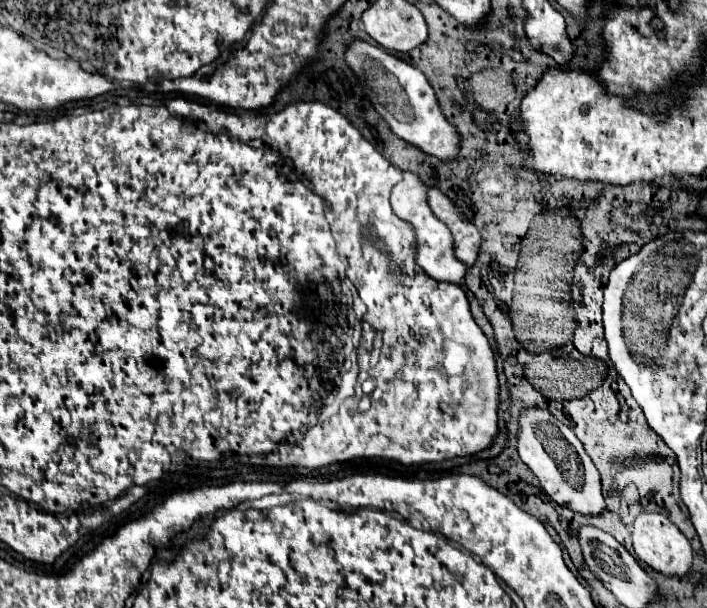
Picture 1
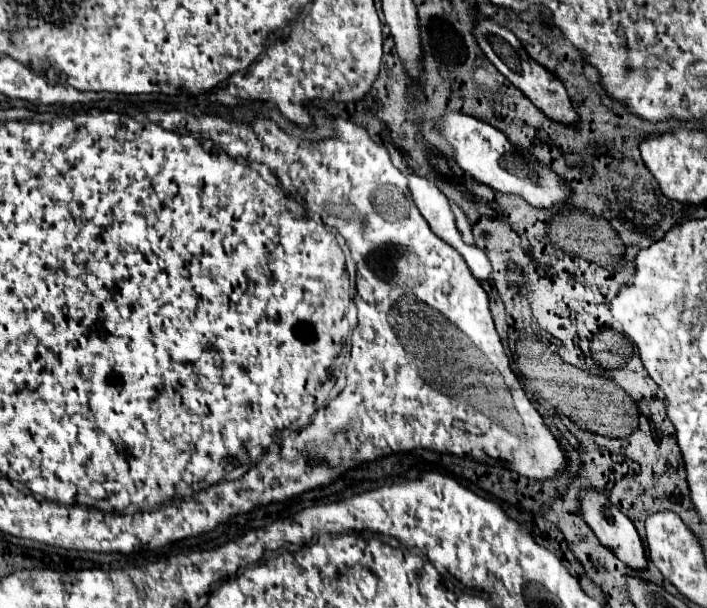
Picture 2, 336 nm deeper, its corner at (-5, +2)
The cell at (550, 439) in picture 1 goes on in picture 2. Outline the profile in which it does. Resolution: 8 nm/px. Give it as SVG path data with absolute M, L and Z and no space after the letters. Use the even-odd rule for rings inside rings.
M583 491L581 493L581 511L585 521L589 523L589 527L593 529L593 533L597 535L597 539L619 559L623 561L629 569L633 571L645 571L647 569L647 557L645 557L645 547L639 539L639 533L633 525L633 521L627 515L621 515L621 511L617 511L617 507L613 507L609 503L609 499L605 499L605 495L601 495L599 491Z

